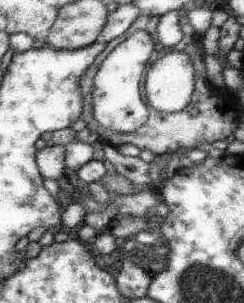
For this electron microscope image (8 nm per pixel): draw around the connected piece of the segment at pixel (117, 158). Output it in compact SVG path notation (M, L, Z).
M109 143L103 144L105 159L110 160L117 174L132 180L135 184L150 185L150 163L143 161L139 156L123 156L117 146Z

